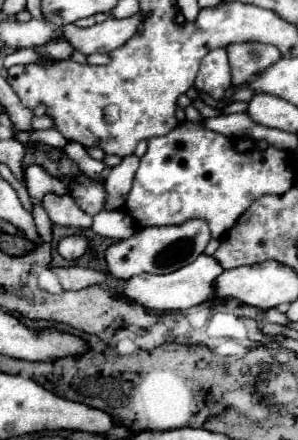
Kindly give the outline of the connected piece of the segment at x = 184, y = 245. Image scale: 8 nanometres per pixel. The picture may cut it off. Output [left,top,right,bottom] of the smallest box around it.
[105,219,211,279]

